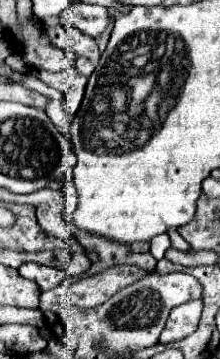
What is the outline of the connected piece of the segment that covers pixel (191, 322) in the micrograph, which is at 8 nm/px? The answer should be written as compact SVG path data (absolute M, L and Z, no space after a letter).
M189 301L185 305L179 305L177 309L173 309L159 341L171 343L171 341L179 341L179 339L185 339L187 335L195 333L197 321L201 319L201 309L203 309L203 301Z

